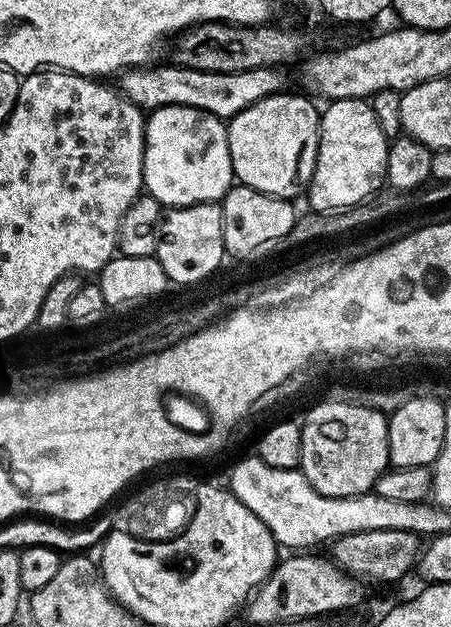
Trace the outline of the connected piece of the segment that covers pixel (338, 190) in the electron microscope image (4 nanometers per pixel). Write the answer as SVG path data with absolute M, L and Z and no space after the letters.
M335 98L320 111L321 131L315 172L307 187L308 209L332 212L357 205L382 189L390 139L379 128L372 105L363 98Z

